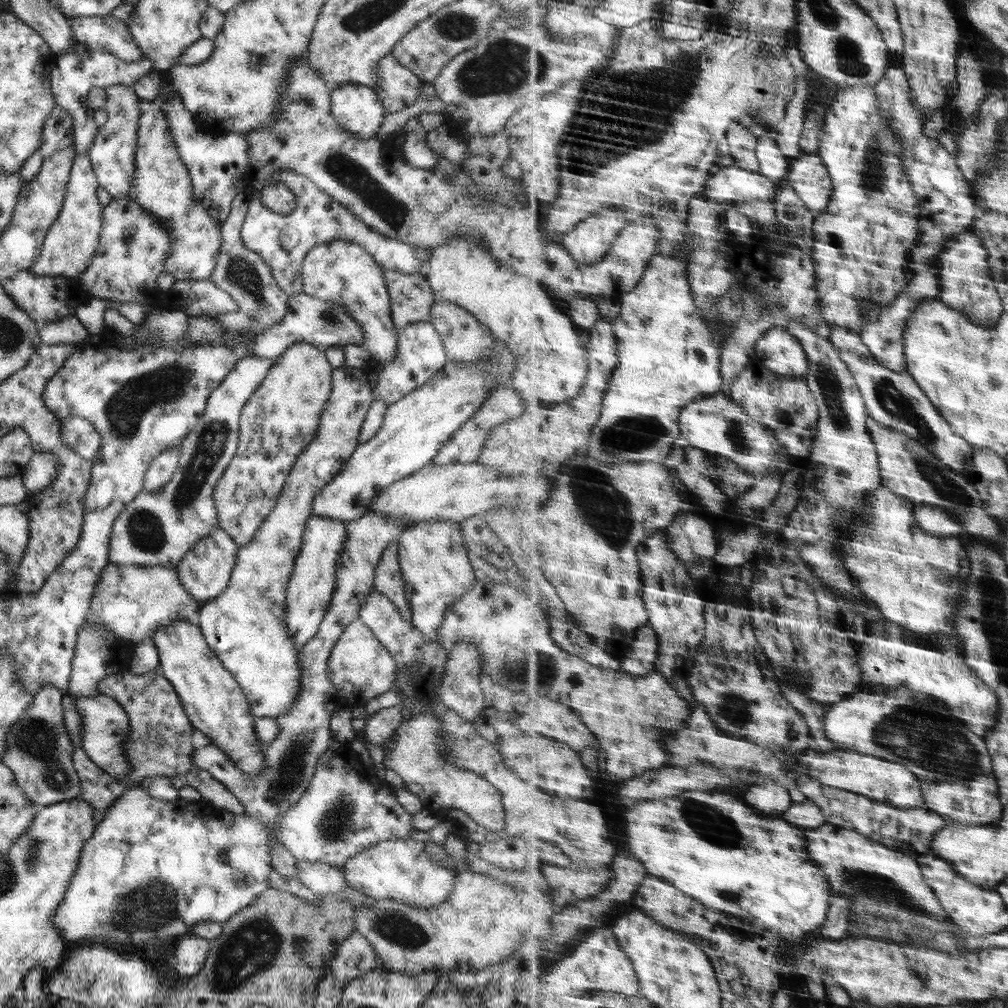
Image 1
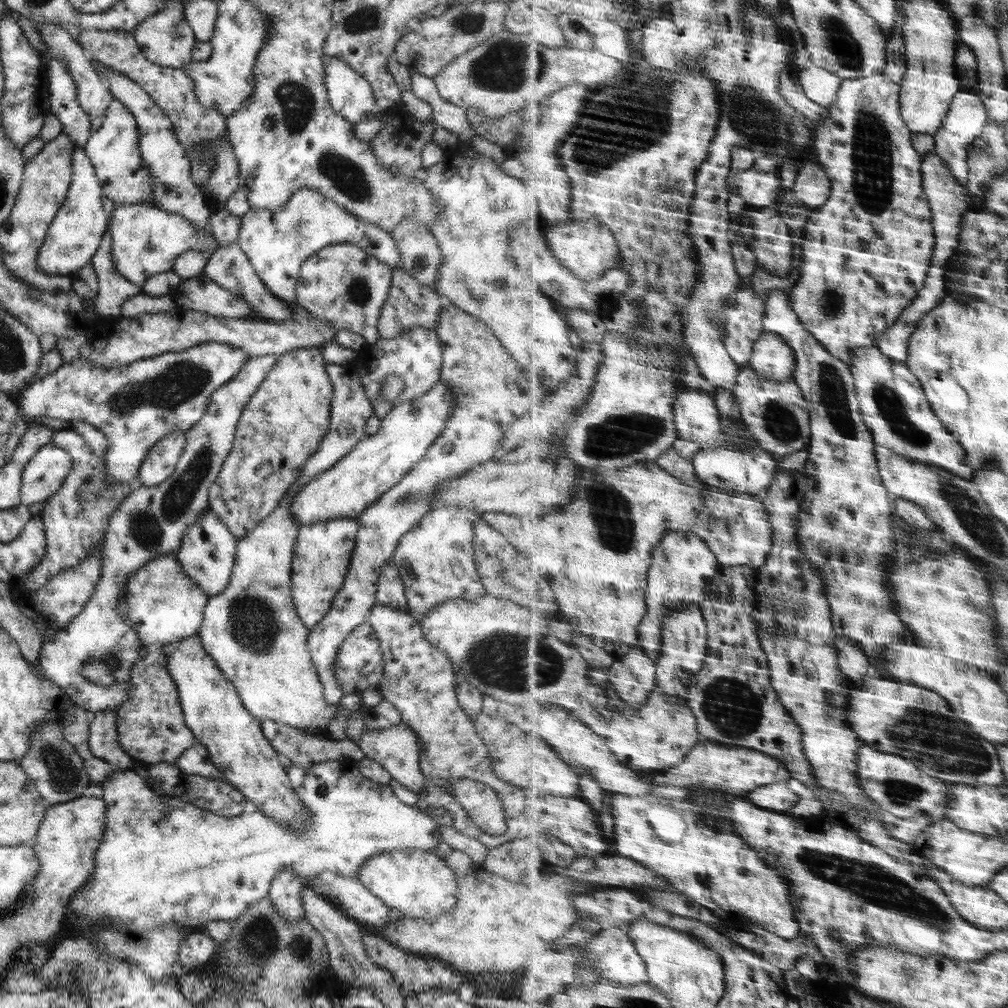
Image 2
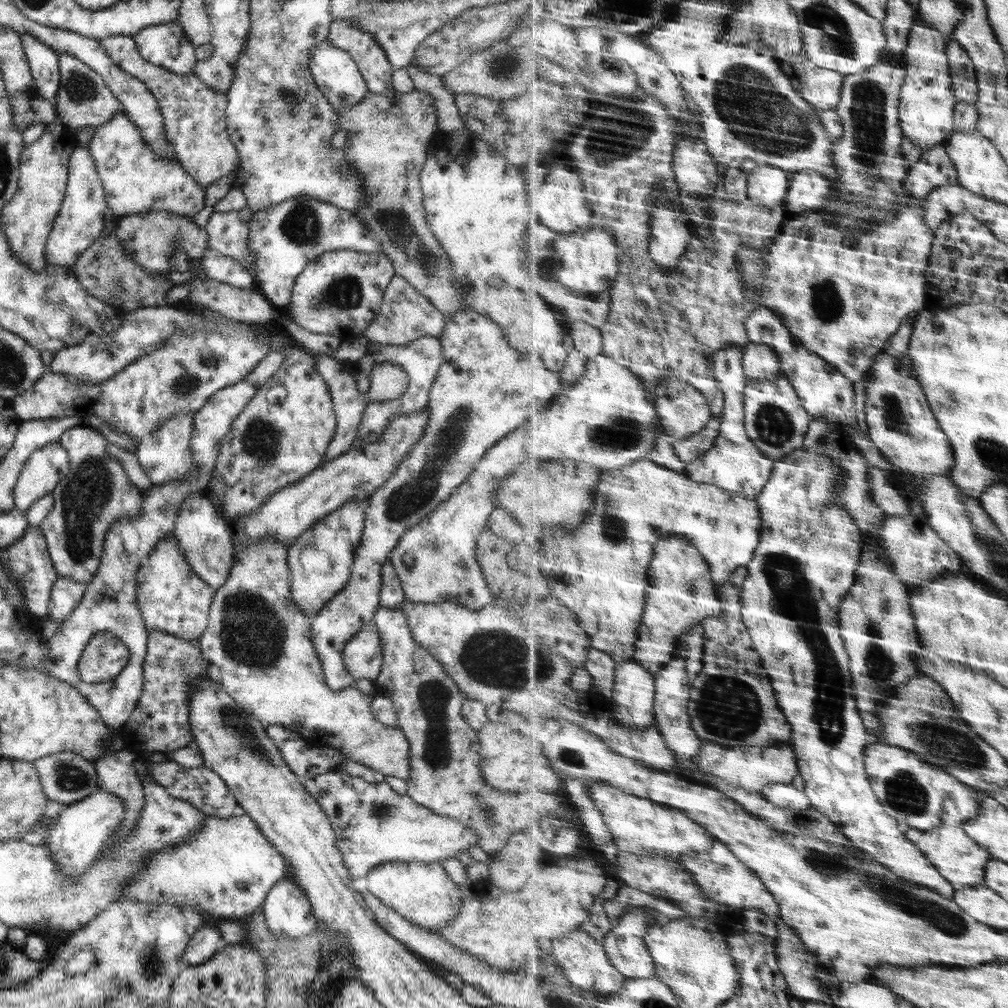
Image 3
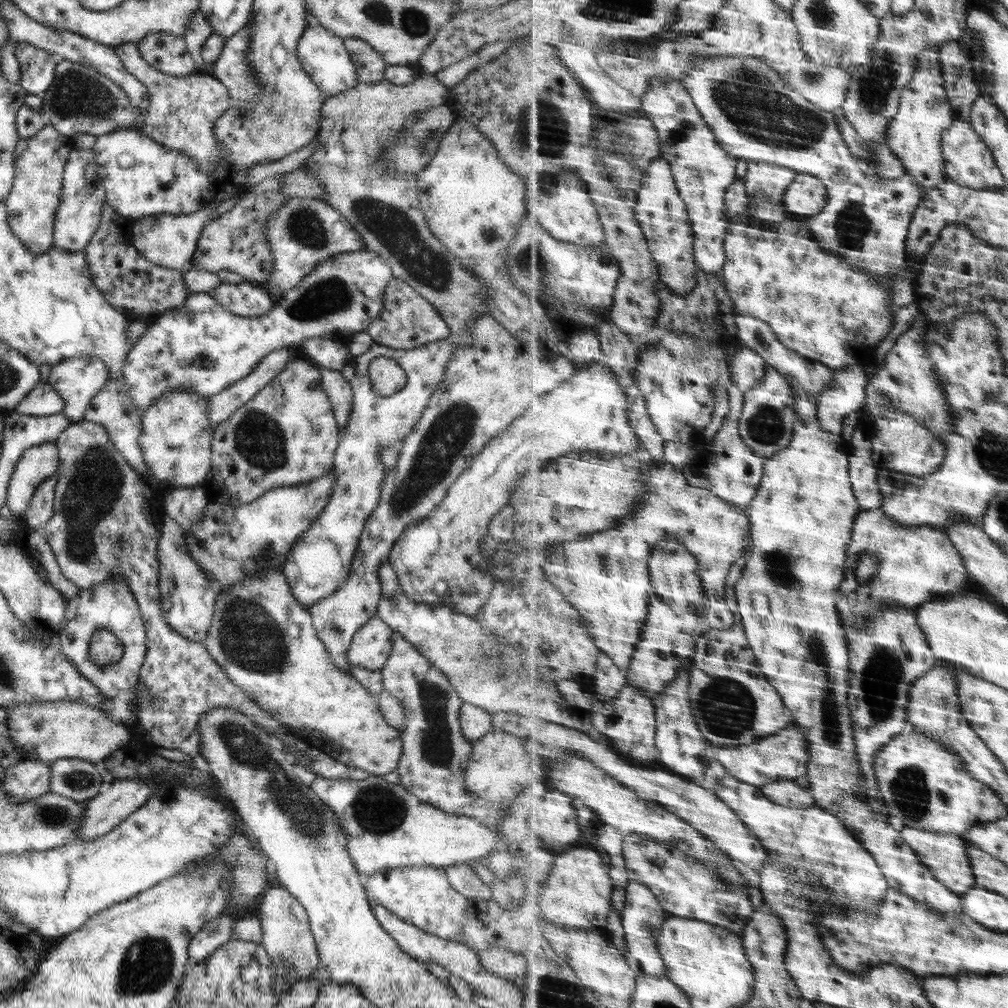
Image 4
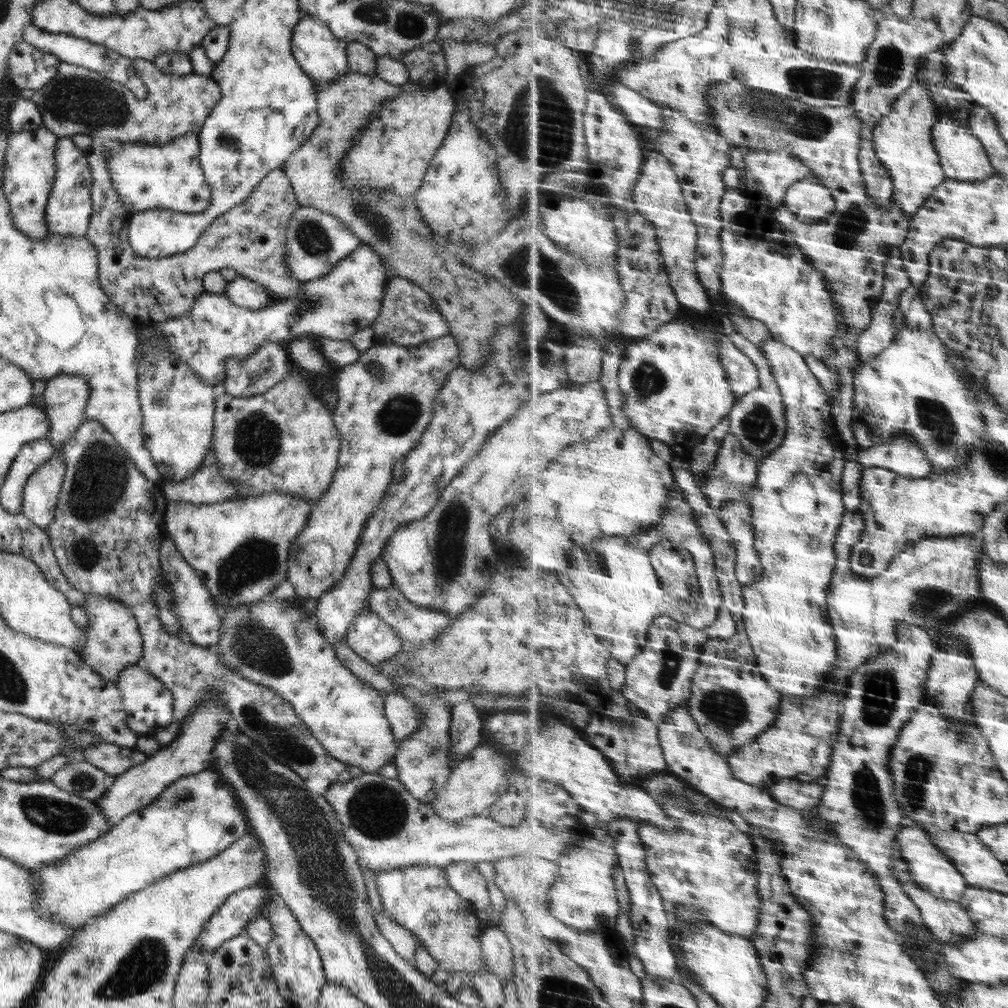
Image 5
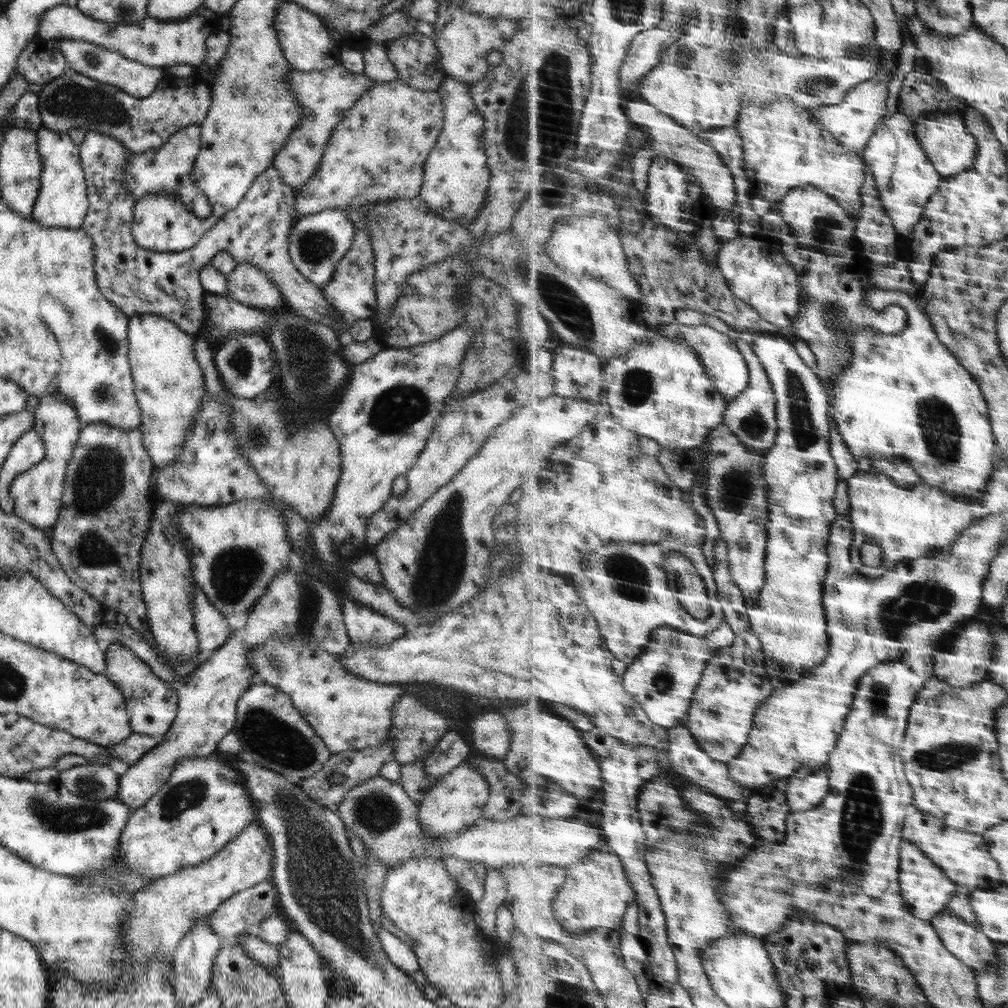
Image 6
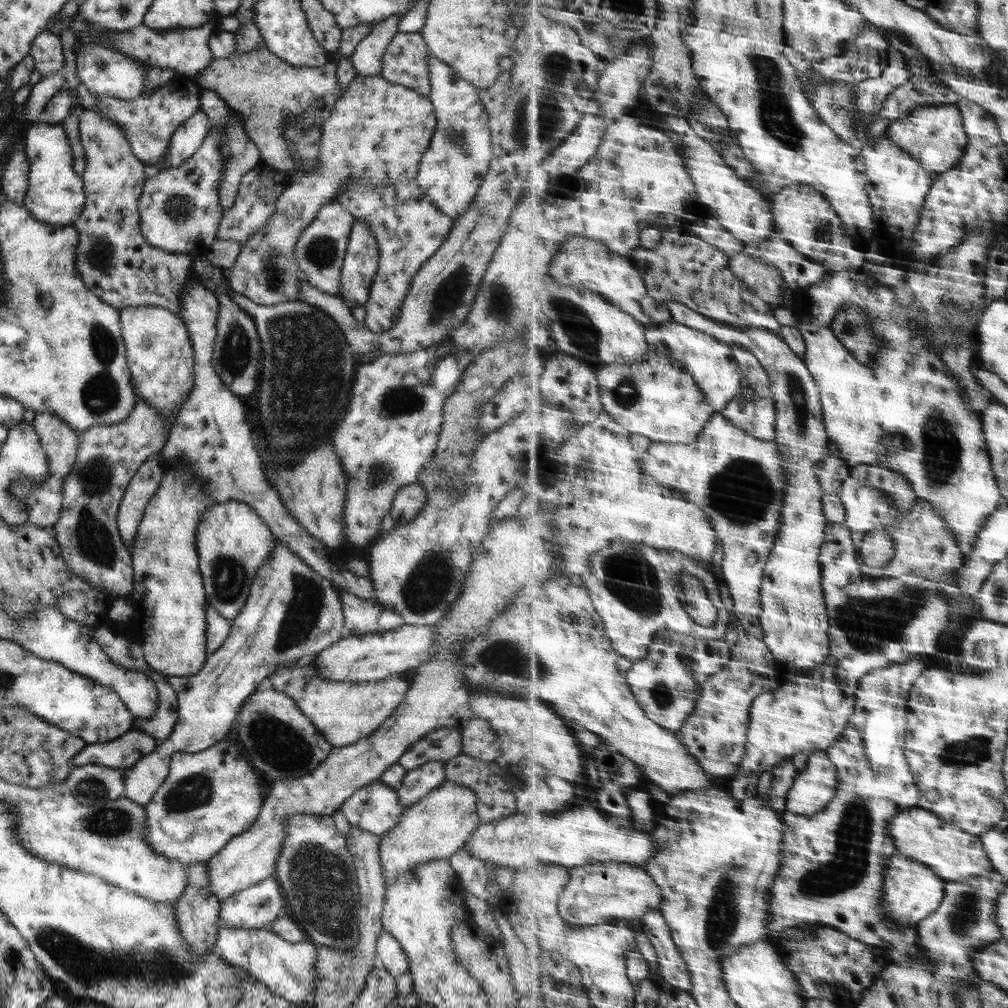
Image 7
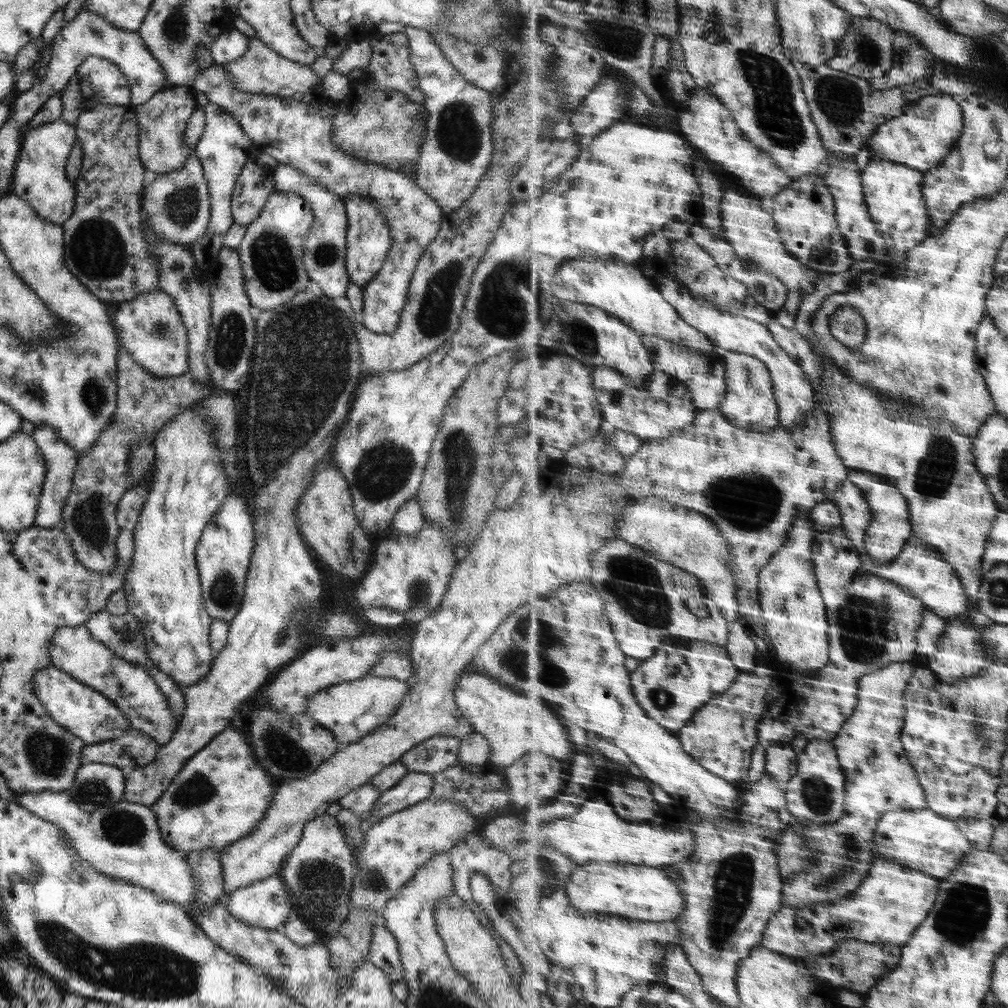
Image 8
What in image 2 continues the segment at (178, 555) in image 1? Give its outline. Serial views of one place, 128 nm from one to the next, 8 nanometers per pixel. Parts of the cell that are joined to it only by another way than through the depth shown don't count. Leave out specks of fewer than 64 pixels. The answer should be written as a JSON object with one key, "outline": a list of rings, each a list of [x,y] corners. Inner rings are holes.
{"outline":[[[275,355],[247,358],[233,379],[210,394],[204,413],[185,432],[183,452],[169,478],[152,487],[135,485],[110,514],[100,546],[101,576],[94,591],[81,612],[59,629],[50,641],[41,643],[38,650],[38,667],[42,674],[57,685],[72,704],[92,714],[116,710],[128,699],[130,671],[138,661],[138,652],[143,646],[130,620],[118,609],[127,576],[156,556],[174,555],[179,548],[182,532],[209,509],[207,489],[233,446],[235,425],[242,408],[270,372],[276,358]],[[108,653],[111,653],[116,665],[111,674],[115,680],[112,685],[94,685],[80,675],[83,662],[91,658],[107,659]]]}

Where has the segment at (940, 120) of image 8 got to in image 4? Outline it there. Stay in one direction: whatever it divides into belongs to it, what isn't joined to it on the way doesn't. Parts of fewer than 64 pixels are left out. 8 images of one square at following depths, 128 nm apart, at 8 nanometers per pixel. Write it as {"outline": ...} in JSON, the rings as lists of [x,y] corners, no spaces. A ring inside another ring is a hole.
{"outline":[[[958,118],[949,127],[942,138],[942,149],[945,159],[945,170],[951,181],[958,182],[974,189],[998,189],[1006,187],[1001,169],[995,162],[993,151],[988,144],[977,134],[971,122]]]}

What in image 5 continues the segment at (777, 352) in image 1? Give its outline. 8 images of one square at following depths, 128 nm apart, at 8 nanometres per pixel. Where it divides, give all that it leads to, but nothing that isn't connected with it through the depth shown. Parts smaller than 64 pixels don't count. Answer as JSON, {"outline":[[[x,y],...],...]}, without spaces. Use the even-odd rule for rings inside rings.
{"outline":[[[721,336],[719,342],[721,365],[725,366],[725,373],[735,398],[742,397],[760,387],[759,369],[751,358],[737,345],[729,340],[728,336]]]}

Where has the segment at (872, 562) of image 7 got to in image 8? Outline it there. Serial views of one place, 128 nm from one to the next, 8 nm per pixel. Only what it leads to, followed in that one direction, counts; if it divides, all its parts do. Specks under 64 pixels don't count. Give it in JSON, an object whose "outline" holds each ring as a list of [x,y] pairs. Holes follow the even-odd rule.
{"outline":[[[848,469],[848,479],[863,490],[865,498],[868,500],[869,506],[873,511],[874,517],[864,538],[867,554],[871,556],[873,561],[879,562],[879,564],[898,558],[901,552],[904,551],[904,546],[913,532],[910,519],[911,513],[906,496],[880,474]]]}

